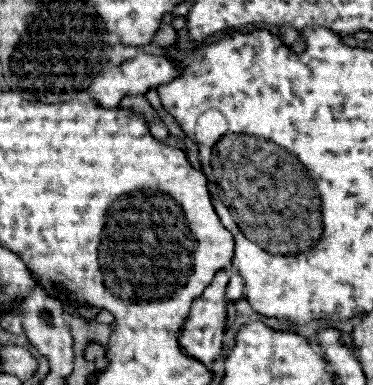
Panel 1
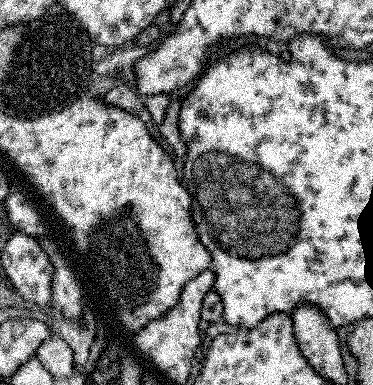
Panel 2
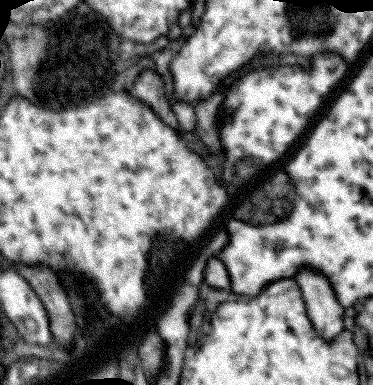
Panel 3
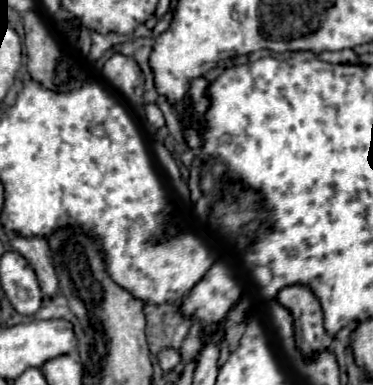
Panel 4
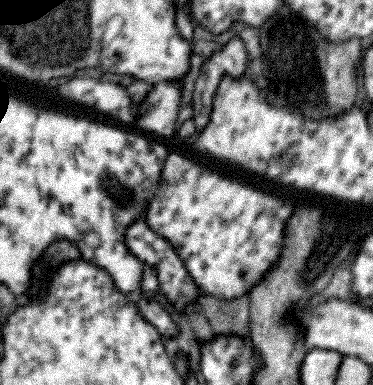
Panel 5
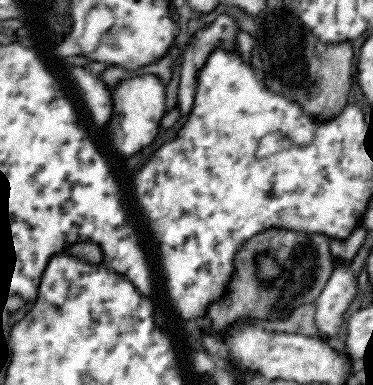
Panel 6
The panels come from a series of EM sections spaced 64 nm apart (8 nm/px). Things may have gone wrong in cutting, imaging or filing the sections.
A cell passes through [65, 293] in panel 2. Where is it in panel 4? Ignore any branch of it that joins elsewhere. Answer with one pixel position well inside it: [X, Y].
[36, 249]

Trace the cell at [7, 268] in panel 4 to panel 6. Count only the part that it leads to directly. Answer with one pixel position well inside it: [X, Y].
[340, 291]

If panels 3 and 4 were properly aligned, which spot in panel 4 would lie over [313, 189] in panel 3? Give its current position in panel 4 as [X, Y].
[310, 211]

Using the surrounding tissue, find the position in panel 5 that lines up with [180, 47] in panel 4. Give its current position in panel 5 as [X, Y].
[165, 56]

